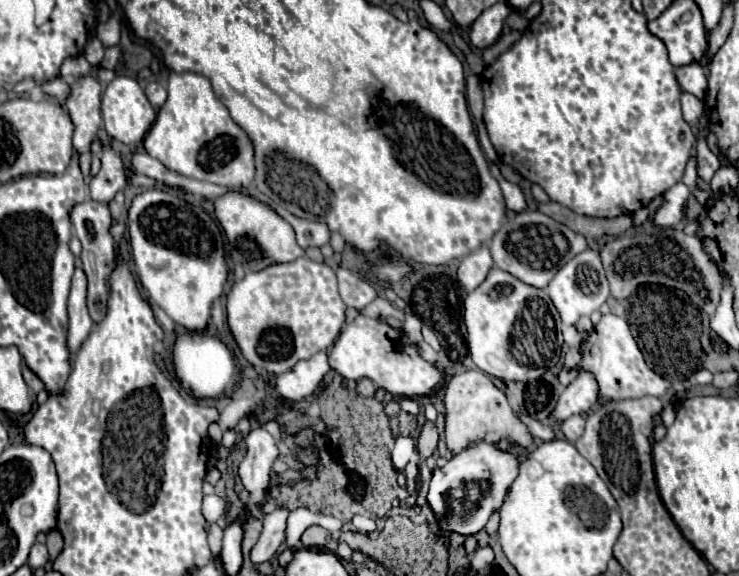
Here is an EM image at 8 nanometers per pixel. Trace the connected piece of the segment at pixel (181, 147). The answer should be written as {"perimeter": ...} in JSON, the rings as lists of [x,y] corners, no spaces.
{"perimeter":[[[169,74],[167,100],[159,108],[143,146],[149,156],[161,160],[165,168],[181,176],[221,184],[227,188],[247,188],[253,184],[253,144],[249,136],[231,120],[229,110],[215,96],[211,82],[201,74]]]}

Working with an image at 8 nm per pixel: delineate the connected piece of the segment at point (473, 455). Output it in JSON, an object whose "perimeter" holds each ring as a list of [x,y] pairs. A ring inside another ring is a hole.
{"perimeter":[[[477,440],[459,454],[449,456],[441,466],[433,470],[427,492],[427,504],[433,510],[439,528],[461,536],[475,536],[481,532],[491,514],[501,508],[509,484],[513,484],[517,472],[519,454],[513,450],[501,450],[485,440]]]}

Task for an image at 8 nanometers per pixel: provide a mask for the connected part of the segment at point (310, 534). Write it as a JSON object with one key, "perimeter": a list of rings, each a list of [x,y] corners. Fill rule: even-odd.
{"perimeter":[[[311,526],[311,528],[307,528],[307,530],[303,532],[303,536],[301,536],[303,546],[305,546],[305,548],[317,546],[317,540],[321,538],[321,534],[327,534],[327,536],[329,536],[329,532],[327,532],[327,530],[323,530],[321,526]]]}

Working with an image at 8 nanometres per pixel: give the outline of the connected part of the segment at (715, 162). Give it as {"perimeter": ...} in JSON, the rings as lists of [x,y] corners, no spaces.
{"perimeter":[[[703,138],[697,140],[697,172],[699,172],[699,178],[703,178],[705,182],[711,182],[713,174],[721,168],[721,162],[719,158],[707,148],[707,142]]]}

